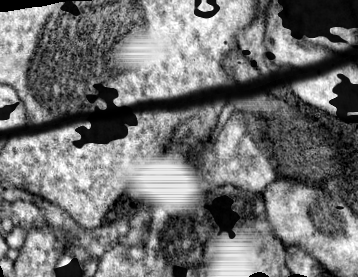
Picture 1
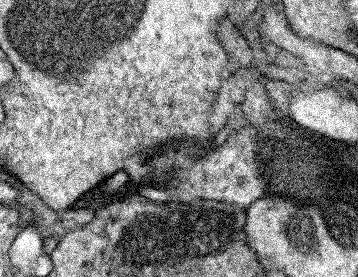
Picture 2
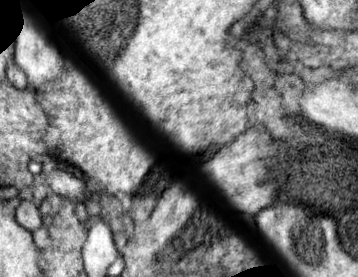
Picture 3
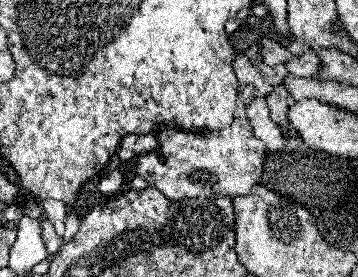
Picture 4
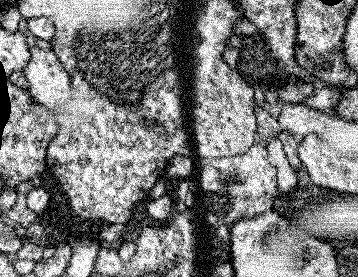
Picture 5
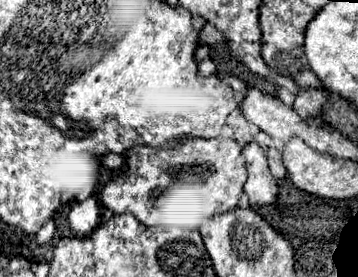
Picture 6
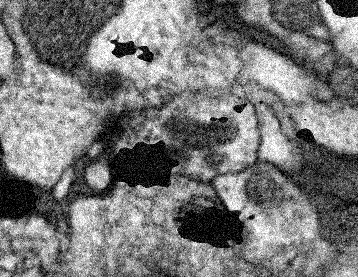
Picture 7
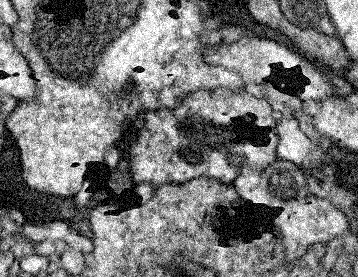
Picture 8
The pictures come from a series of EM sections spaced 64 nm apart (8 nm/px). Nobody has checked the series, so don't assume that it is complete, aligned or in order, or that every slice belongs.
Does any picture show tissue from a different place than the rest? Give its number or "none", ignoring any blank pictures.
none

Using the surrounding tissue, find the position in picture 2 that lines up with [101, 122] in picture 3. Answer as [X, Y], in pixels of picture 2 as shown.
[51, 138]

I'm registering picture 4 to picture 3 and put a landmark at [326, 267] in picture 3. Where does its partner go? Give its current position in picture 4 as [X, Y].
[303, 249]

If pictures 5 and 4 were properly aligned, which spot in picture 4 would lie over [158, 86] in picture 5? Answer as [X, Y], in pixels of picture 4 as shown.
[101, 63]

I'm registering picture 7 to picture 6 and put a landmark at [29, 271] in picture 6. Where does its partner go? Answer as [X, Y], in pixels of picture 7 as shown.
[47, 230]

